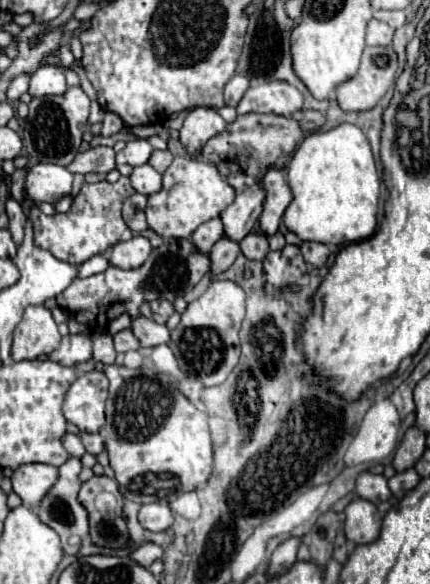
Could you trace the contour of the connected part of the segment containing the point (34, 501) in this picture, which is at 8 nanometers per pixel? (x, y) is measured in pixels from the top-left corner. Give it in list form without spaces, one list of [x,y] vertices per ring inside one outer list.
[[[29,463],[13,471],[13,491],[23,499],[23,505],[37,507],[47,491],[55,485],[59,473],[53,465]]]

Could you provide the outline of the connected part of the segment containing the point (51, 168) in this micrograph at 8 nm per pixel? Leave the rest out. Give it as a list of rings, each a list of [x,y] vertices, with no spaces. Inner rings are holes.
[[[37,163],[29,169],[25,179],[25,193],[33,203],[57,203],[71,193],[73,173],[51,163]]]

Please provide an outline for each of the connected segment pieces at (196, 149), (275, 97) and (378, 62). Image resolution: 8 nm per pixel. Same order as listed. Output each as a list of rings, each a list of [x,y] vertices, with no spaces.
[[[195,107],[183,121],[181,127],[181,137],[179,141],[183,143],[187,155],[191,159],[201,157],[201,147],[215,135],[219,135],[225,129],[225,121],[217,115],[215,109],[211,107]]]
[[[269,81],[257,87],[249,87],[237,105],[237,113],[275,113],[281,117],[293,117],[303,107],[303,95],[285,81]]]
[[[365,47],[357,75],[337,87],[339,107],[343,111],[373,109],[395,83],[397,67],[393,47]]]

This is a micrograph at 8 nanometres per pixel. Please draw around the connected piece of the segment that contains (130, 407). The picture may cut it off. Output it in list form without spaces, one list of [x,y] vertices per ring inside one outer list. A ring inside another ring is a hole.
[[[105,365],[103,373],[109,379],[103,439],[123,497],[135,503],[169,503],[203,485],[213,465],[207,413],[195,407],[167,375],[145,375],[119,365]]]

